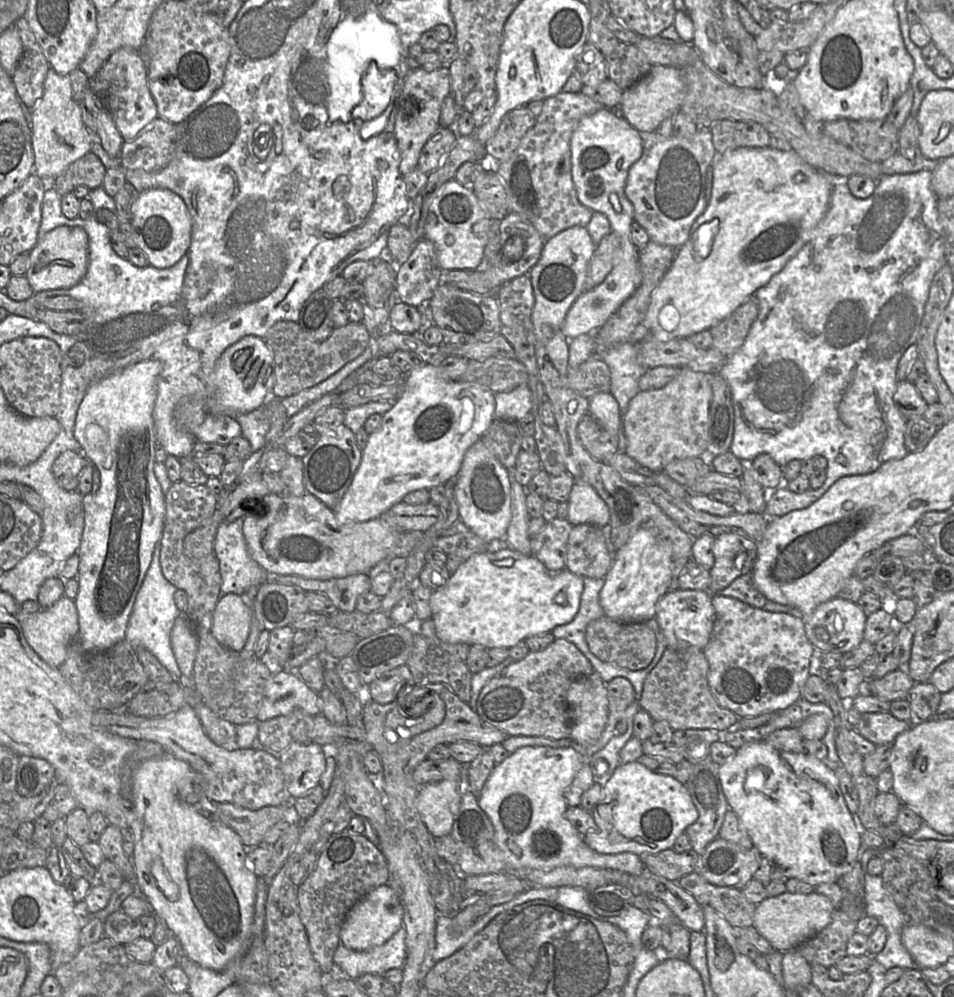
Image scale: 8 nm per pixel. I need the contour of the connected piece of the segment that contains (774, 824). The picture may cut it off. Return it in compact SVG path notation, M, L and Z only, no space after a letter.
M760 740L746 743L736 749L733 758L720 765L719 778L730 809L737 814L753 842L754 847L760 852L762 857L767 858L773 866L780 869L788 878L797 878L815 887L822 883L835 883L841 876L853 869L857 860L860 861L861 852L863 852L862 829L859 827L858 819L855 814L853 815L849 811L845 803L839 787L839 781L835 776L834 771L829 768L824 761L813 756L783 751L767 744L763 740Z

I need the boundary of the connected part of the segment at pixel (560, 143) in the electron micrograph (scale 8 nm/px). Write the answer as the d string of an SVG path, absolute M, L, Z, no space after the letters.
M560 92L547 98L535 124L528 130L518 148L507 160L498 162L495 167L507 193L509 211L519 213L530 221L544 240L573 226L586 228L591 220L593 211L580 203L573 182L570 140L581 119L602 108L605 106L581 92Z

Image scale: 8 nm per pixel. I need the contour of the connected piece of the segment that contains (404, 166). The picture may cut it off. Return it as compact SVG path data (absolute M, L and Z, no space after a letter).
M447 66L434 71L411 69L404 79L402 92L395 100L395 137L400 151L399 170L406 175L418 168L420 153L427 141L441 128L440 114L444 99L451 94L451 76Z

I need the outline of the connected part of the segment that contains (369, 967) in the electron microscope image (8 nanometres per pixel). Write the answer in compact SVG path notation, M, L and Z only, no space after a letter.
M401 926L385 943L363 951L349 949L340 942L333 963L352 979L367 973L383 976L391 968L402 968L406 958L406 933L406 928Z

